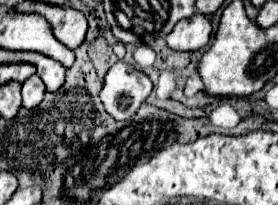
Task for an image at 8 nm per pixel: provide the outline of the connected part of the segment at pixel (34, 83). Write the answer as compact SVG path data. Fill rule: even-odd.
M34 74L30 76L30 80L26 80L22 84L22 106L32 110L36 108L36 104L40 104L44 98L44 84L40 84L40 78Z

